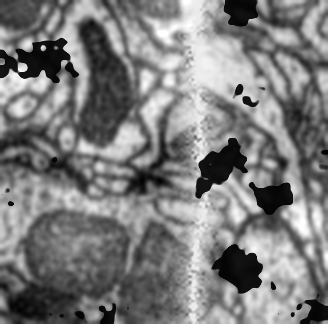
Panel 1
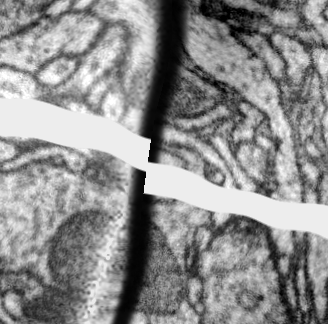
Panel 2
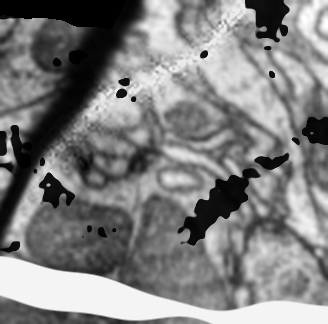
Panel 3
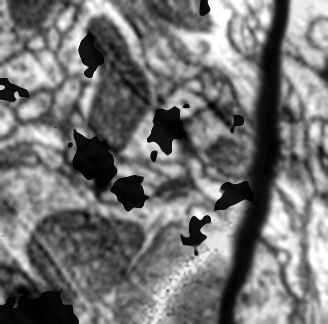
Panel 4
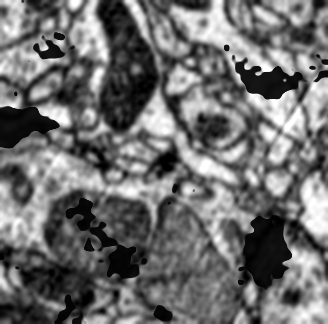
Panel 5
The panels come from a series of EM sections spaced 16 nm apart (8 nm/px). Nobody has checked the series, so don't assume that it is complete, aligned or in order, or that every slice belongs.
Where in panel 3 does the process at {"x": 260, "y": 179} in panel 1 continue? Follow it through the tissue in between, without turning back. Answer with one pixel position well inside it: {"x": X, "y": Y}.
{"x": 262, "y": 183}

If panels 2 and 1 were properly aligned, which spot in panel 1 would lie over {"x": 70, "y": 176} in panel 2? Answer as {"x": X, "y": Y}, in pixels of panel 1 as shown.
{"x": 35, "y": 176}

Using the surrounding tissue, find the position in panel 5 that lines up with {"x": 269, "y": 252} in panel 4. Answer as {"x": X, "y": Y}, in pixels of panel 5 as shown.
{"x": 317, "y": 252}

